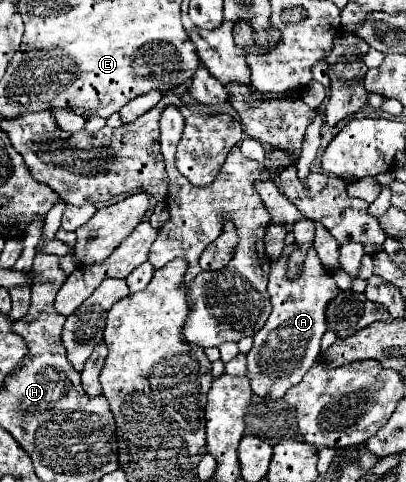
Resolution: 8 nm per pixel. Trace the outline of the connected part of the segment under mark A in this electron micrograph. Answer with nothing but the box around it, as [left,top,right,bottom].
[248,247,338,399]

